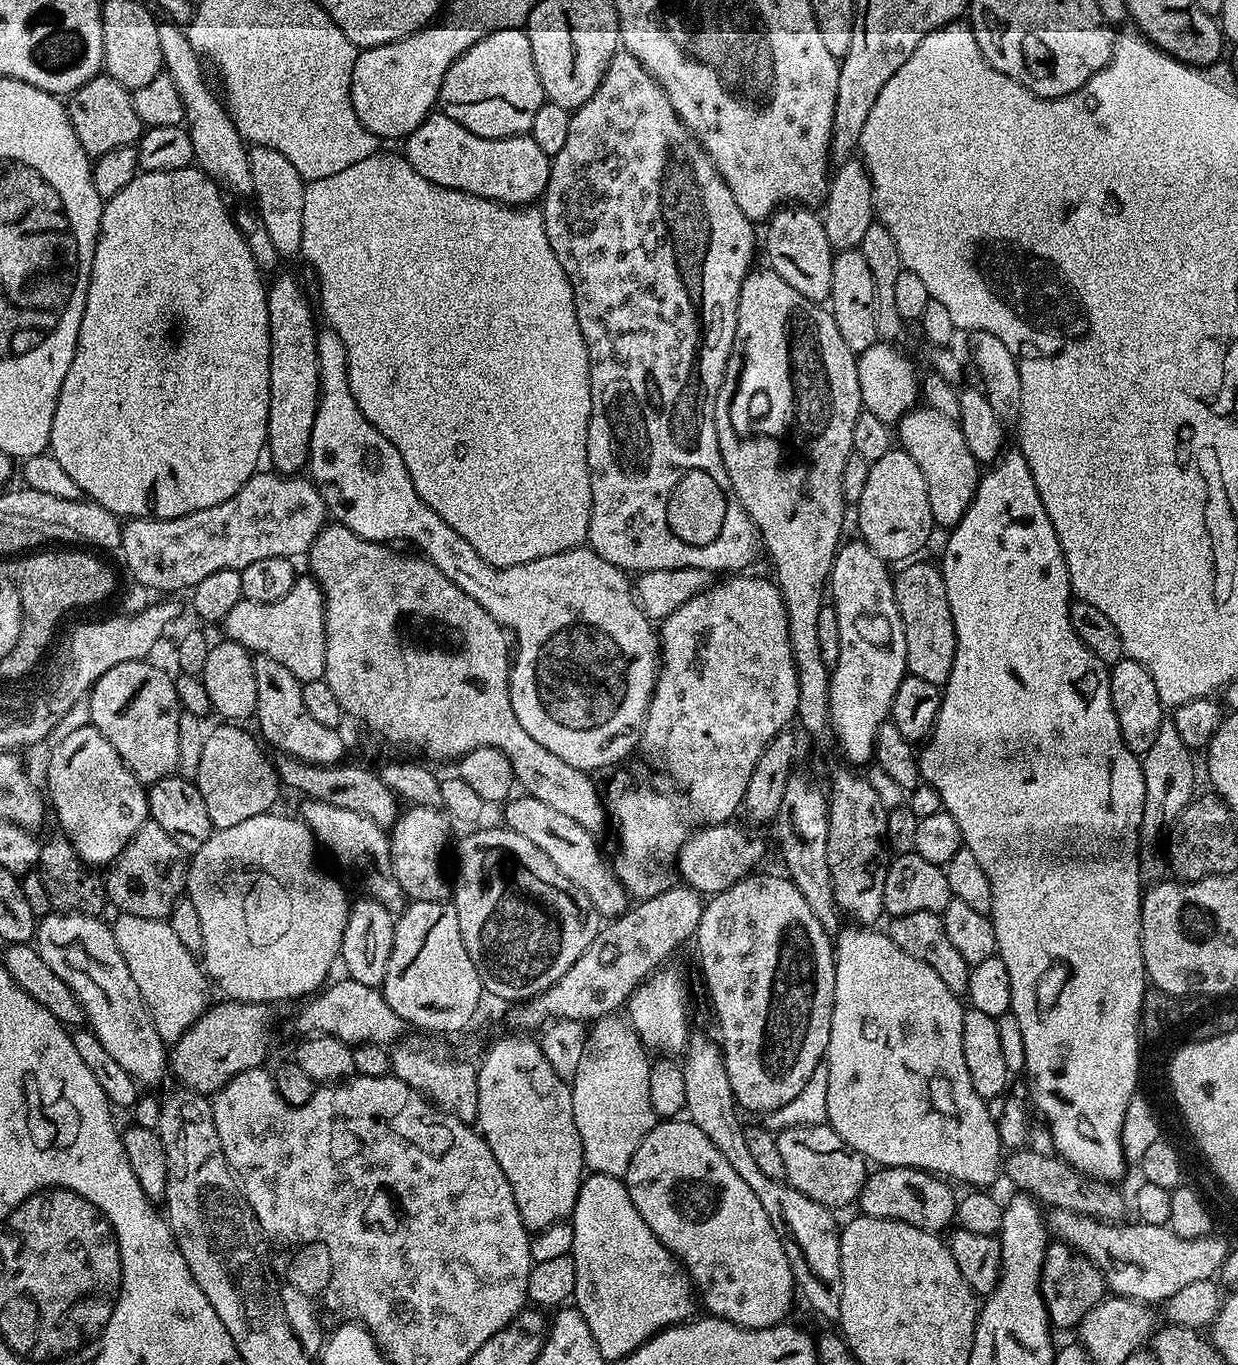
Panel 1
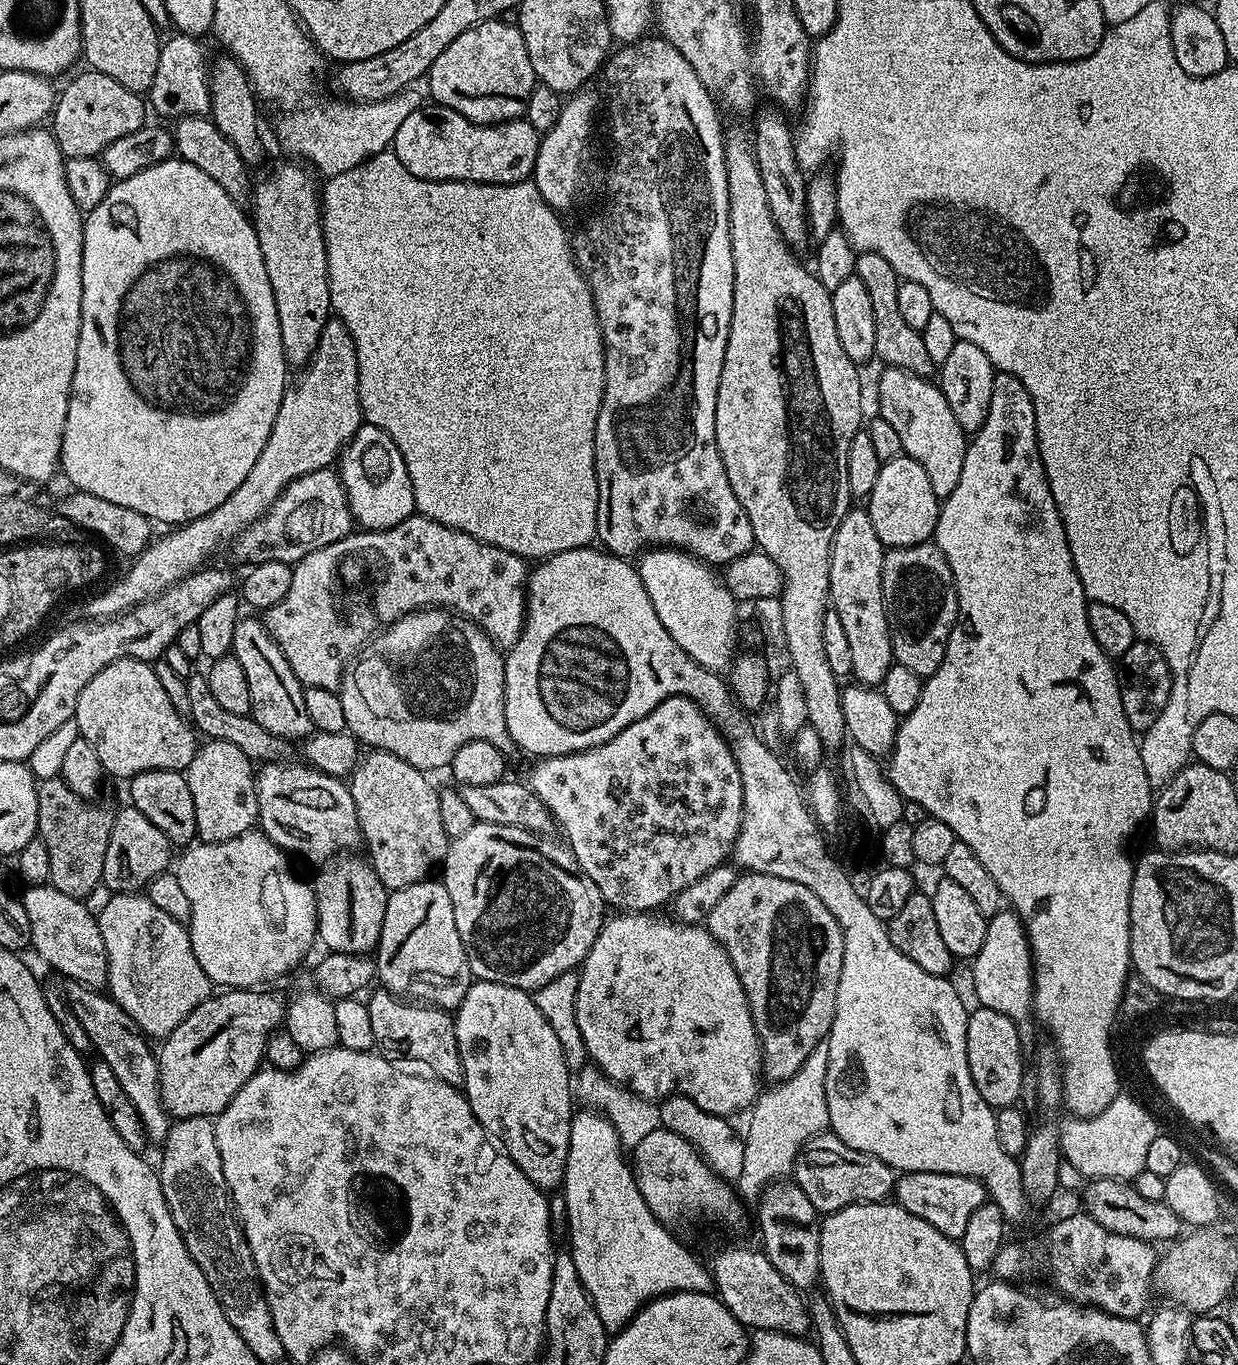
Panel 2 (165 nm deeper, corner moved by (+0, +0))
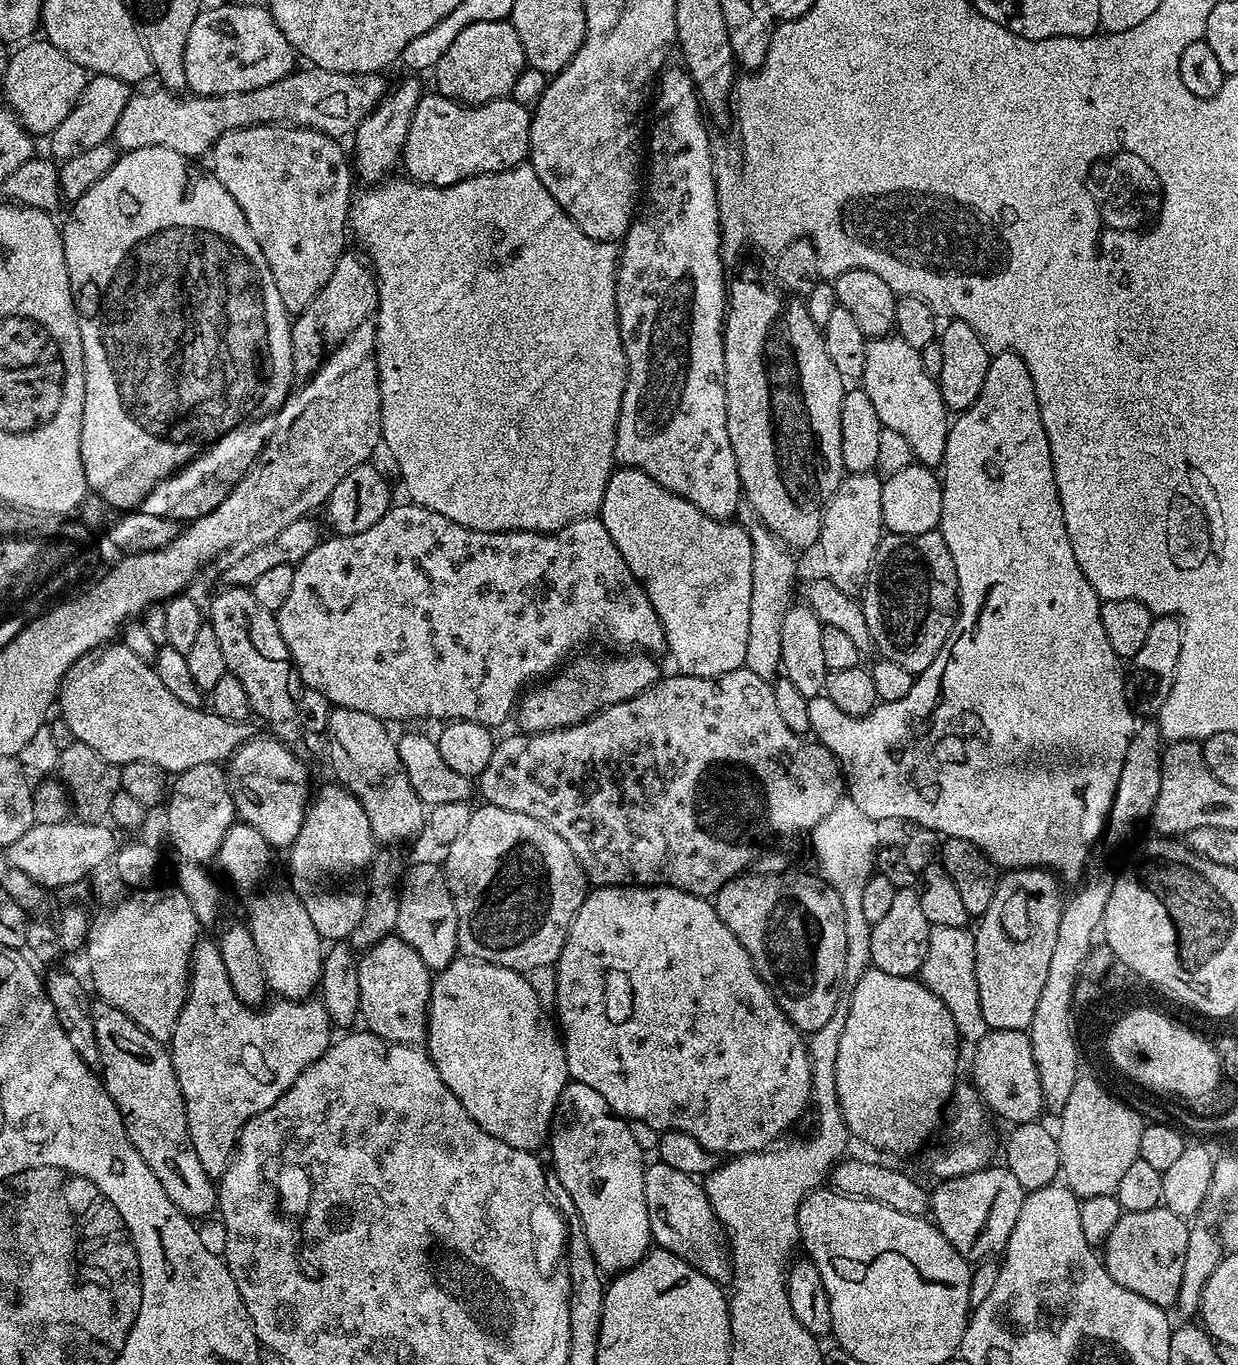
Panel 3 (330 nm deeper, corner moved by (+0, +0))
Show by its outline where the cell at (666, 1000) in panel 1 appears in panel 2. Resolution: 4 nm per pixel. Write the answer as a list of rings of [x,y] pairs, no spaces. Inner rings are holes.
[[[629,911],[627,914],[616,914],[612,920],[609,919],[605,923],[604,927],[600,929],[598,938],[594,938],[594,946],[590,946],[587,958],[584,959],[584,963],[580,965],[578,969],[580,981],[578,982],[577,990],[577,1022],[578,1028],[582,1032],[582,1039],[586,1044],[586,1050],[588,1051],[588,1059],[595,1067],[601,1068],[612,1081],[616,1084],[622,1084],[625,1088],[629,1088],[631,1092],[636,1092],[640,1096],[643,1096],[645,1100],[651,1100],[653,1102],[659,1102],[666,1096],[685,1096],[690,1098],[693,1102],[699,1106],[703,1112],[708,1113],[710,1116],[718,1116],[721,1118],[732,1118],[735,1112],[751,1109],[752,1105],[756,1103],[757,1096],[762,1091],[762,1057],[760,1055],[760,1035],[756,1033],[756,1027],[754,1026],[754,1018],[750,1014],[750,1006],[748,1005],[748,995],[746,990],[742,986],[742,982],[738,978],[738,974],[734,970],[734,966],[730,962],[730,958],[726,954],[724,949],[719,942],[713,938],[708,932],[707,927],[701,926],[700,924],[681,924],[675,919],[667,918],[663,920],[662,917],[656,916],[658,914],[649,914],[647,911]]]

